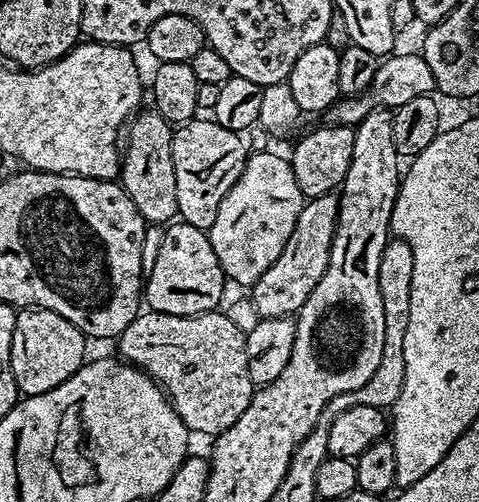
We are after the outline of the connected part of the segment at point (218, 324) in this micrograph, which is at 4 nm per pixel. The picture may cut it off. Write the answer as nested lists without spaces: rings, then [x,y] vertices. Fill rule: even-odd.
[[[220,310],[202,315],[138,313],[119,336],[120,358],[151,376],[169,397],[175,413],[191,433],[222,435],[253,399],[255,385],[247,369],[246,332]]]

